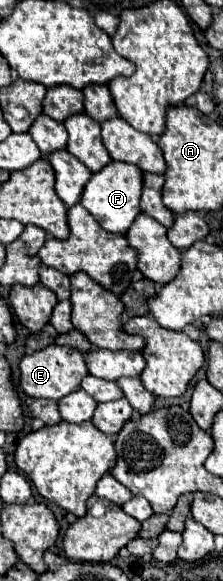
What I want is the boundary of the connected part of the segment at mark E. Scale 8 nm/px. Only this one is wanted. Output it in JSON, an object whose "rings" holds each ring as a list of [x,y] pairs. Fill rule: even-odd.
{"rings":[[[49,345],[45,349],[35,351],[33,355],[23,355],[19,363],[19,389],[29,397],[43,397],[59,401],[61,397],[69,395],[71,391],[79,389],[81,379],[87,375],[83,353],[69,347]]]}

